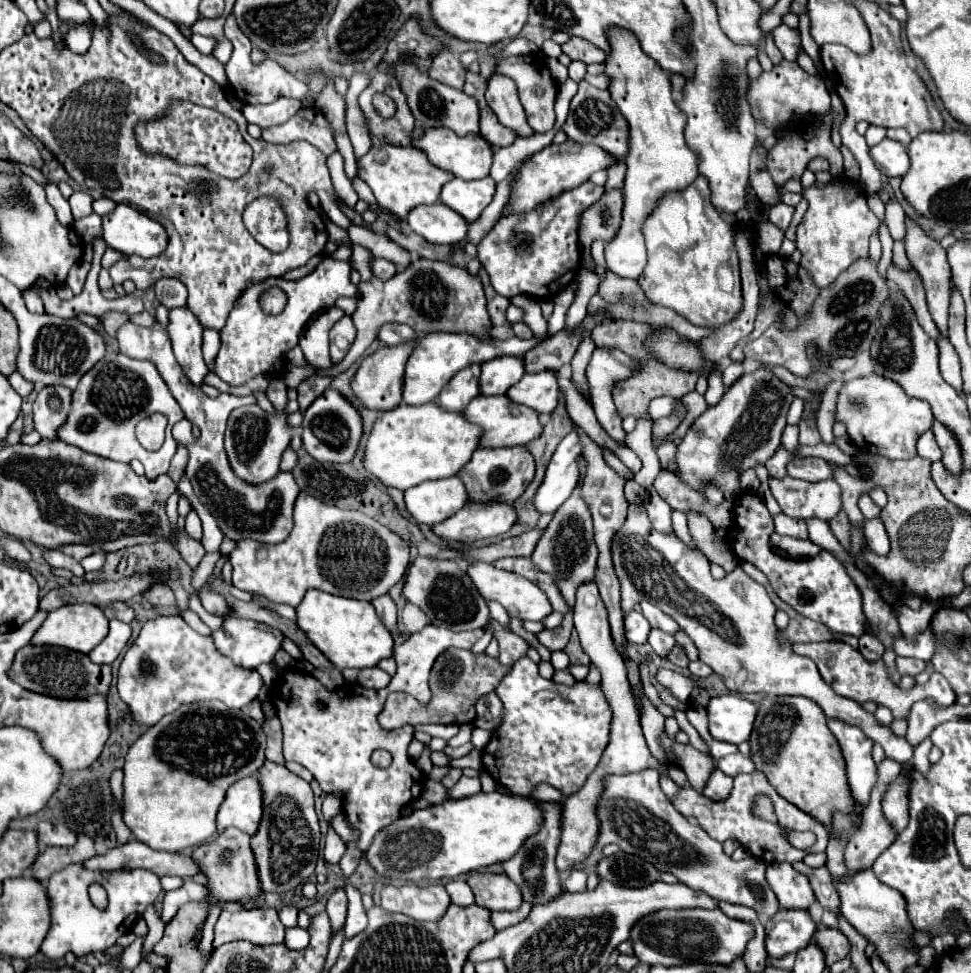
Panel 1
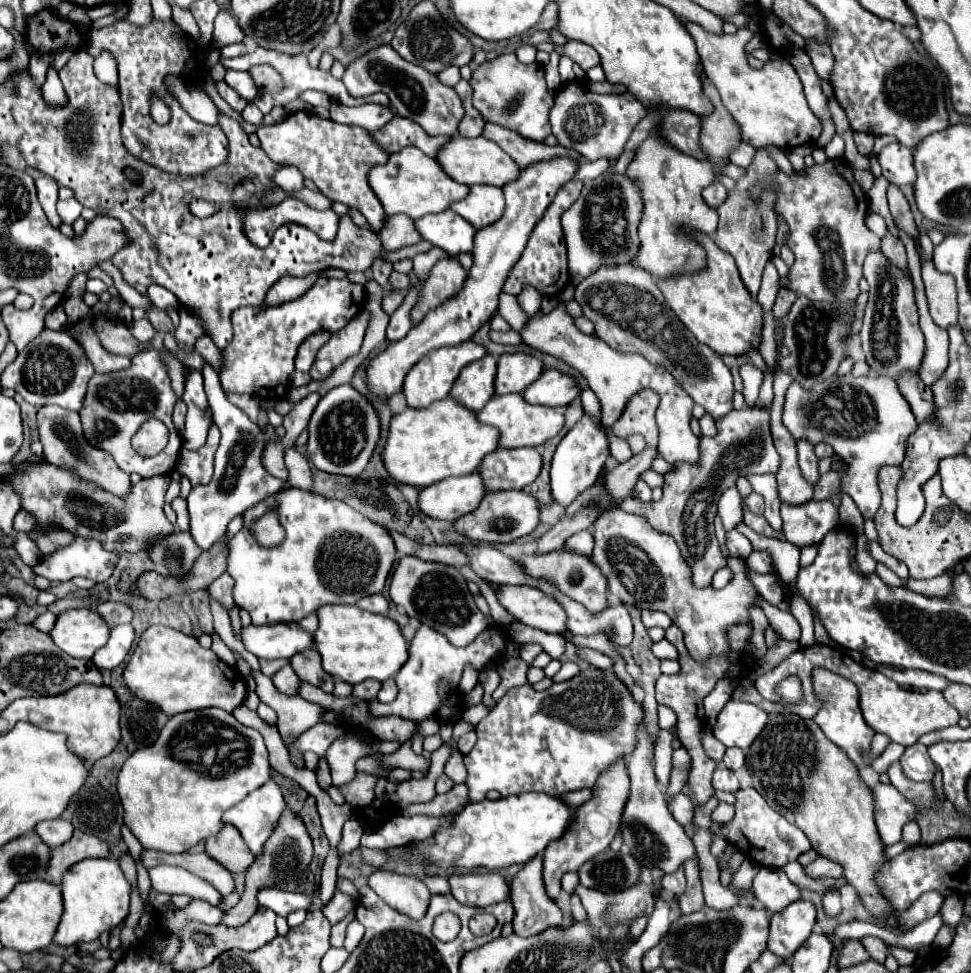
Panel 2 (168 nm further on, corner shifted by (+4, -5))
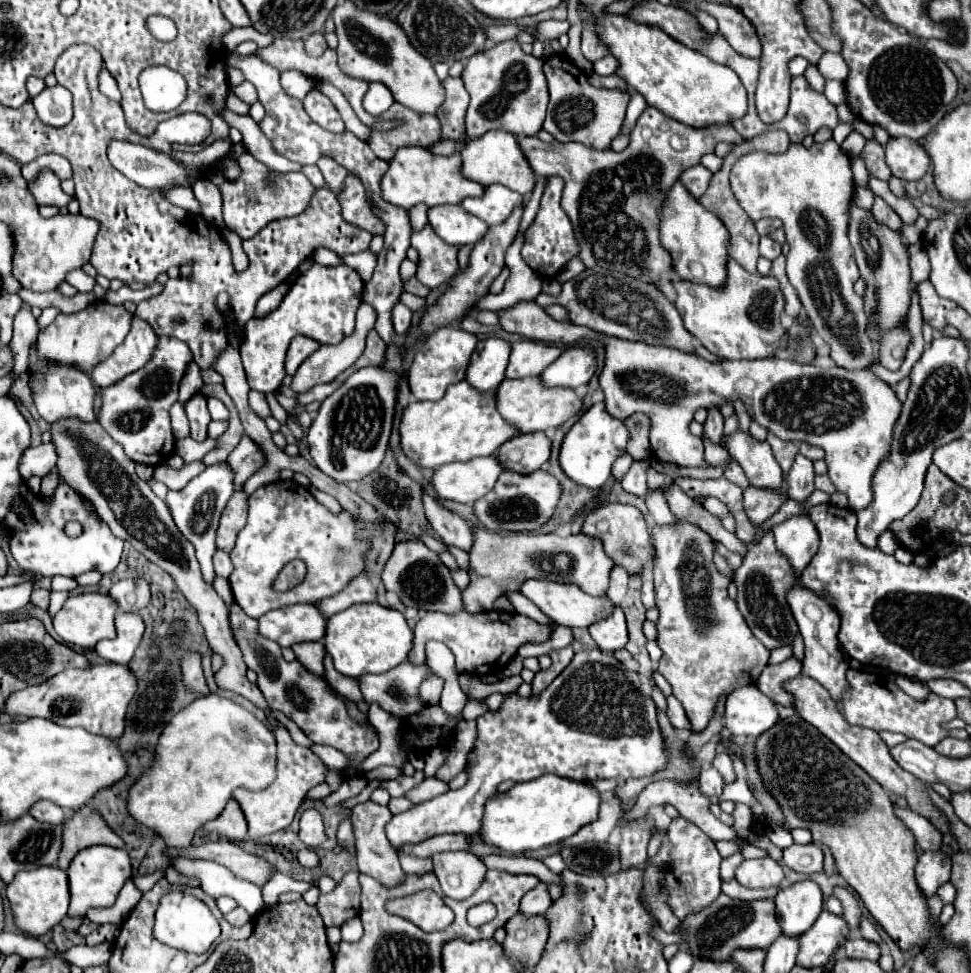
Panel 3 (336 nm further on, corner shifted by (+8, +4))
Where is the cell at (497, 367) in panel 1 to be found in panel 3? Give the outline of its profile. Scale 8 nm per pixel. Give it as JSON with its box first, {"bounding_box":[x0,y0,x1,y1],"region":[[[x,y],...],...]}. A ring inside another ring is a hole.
{"bounding_box":[506,341,562,379],"region":[[[520,341],[512,345],[510,363],[506,369],[508,379],[538,377],[542,371],[562,355],[562,347],[542,341]]]}

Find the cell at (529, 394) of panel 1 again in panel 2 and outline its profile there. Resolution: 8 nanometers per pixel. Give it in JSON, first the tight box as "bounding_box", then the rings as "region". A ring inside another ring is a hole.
{"bounding_box":[522,370,580,408],"region":[[[546,370],[526,392],[522,392],[522,398],[528,404],[538,404],[546,408],[564,408],[568,406],[576,394],[580,392],[578,382],[572,376],[566,376],[558,370]]]}

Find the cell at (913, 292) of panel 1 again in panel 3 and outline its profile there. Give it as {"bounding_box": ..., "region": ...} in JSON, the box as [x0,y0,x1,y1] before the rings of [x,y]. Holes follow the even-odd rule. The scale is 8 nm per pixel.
{"bounding_box":[872,197,902,231],"region":[[[876,197],[876,199],[874,199],[872,215],[874,215],[876,221],[888,225],[888,227],[894,229],[894,231],[900,231],[900,227],[902,227],[902,219],[888,207],[888,203],[886,203],[882,197]]]}

